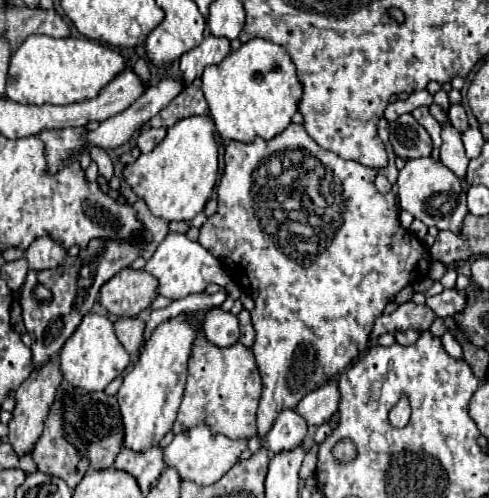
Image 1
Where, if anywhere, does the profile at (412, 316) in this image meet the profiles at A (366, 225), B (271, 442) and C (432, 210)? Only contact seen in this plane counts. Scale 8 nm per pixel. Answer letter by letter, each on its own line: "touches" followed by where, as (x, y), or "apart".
A: touches (371, 327)
B: apart
C: apart

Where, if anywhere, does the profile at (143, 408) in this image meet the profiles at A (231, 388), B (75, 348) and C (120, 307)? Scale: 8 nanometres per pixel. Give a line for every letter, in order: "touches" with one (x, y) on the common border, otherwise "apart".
A: touches (185, 381)
B: touches (128, 368)
C: apart

